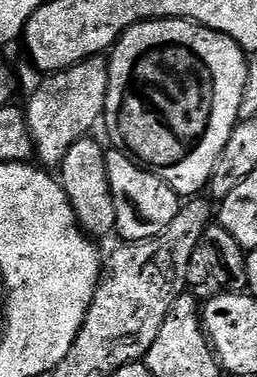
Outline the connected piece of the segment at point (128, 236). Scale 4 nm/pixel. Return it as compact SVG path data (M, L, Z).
M122 148L119 149L106 150L109 187L115 212L115 233L123 236L122 240L127 243L160 237L165 227L169 227L169 223L177 219L181 198L171 189L168 181L159 178L158 173L140 165L134 157Z

